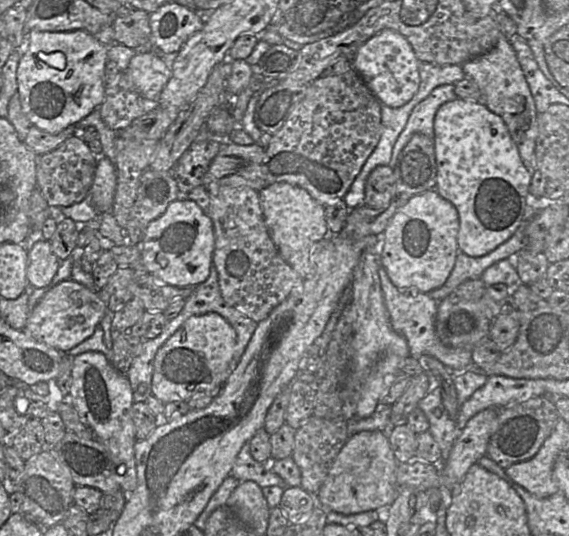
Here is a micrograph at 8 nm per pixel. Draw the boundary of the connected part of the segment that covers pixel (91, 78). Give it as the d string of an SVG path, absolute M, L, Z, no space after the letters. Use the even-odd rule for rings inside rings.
M80 29L64 32L31 30L28 36L24 37L24 47L25 53L21 56L17 69L17 93L22 109L32 125L50 134L58 134L67 127L75 125L94 109L99 109L105 98L104 73L108 61L108 46ZM40 52L64 54L66 67L59 70L47 65L39 59Z

